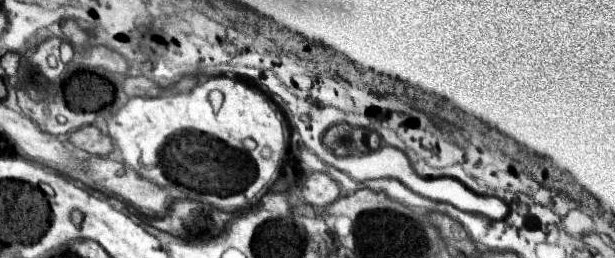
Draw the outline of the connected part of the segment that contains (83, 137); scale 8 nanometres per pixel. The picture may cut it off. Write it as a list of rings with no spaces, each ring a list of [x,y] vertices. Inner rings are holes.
[[[85,125],[69,135],[69,143],[91,153],[91,155],[109,155],[113,149],[113,143],[107,135],[103,135],[97,127]]]

